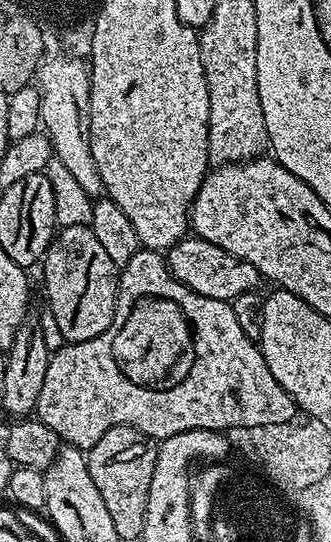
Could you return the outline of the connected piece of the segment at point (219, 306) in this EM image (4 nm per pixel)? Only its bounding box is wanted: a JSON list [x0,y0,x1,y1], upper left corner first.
[36,248,299,450]

